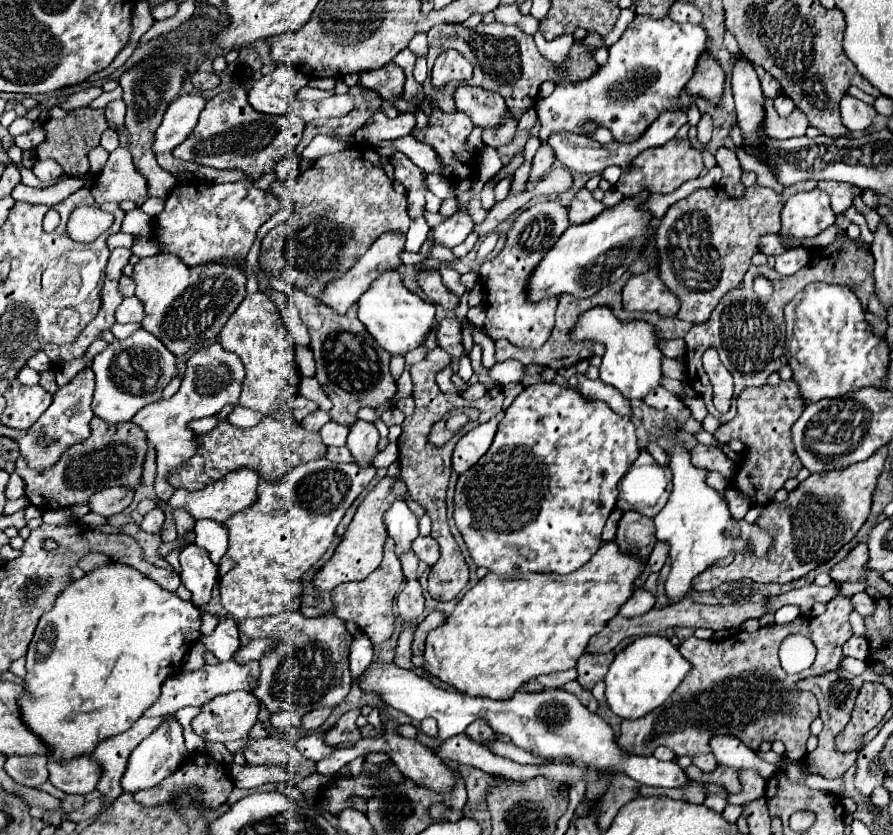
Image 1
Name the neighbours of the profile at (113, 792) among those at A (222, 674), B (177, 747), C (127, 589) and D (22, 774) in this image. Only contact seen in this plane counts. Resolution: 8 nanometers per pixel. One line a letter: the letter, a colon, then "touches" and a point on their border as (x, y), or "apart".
A: touches (152, 716)
B: touches (132, 751)
C: touches (115, 734)
D: apart

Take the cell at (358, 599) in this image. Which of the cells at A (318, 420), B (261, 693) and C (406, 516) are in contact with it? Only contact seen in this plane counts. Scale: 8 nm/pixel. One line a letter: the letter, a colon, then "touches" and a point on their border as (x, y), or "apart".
A: apart
B: touches (339, 616)
C: touches (394, 547)

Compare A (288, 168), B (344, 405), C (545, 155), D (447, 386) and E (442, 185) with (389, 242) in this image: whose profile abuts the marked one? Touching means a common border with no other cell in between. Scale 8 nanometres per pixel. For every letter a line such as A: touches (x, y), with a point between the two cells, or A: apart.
A: apart
B: touches (333, 308)
C: apart
D: apart
E: apart

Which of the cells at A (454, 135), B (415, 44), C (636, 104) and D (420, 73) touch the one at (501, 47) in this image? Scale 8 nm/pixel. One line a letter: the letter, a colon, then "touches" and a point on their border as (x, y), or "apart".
A: touches (444, 111)
B: touches (427, 44)
C: touches (581, 80)
D: touches (427, 69)

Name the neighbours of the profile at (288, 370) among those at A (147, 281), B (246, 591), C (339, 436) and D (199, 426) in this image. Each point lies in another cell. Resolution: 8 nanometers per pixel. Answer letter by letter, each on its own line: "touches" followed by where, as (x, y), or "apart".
A: touches (231, 315)
B: touches (290, 469)
C: touches (321, 440)
D: touches (212, 429)

